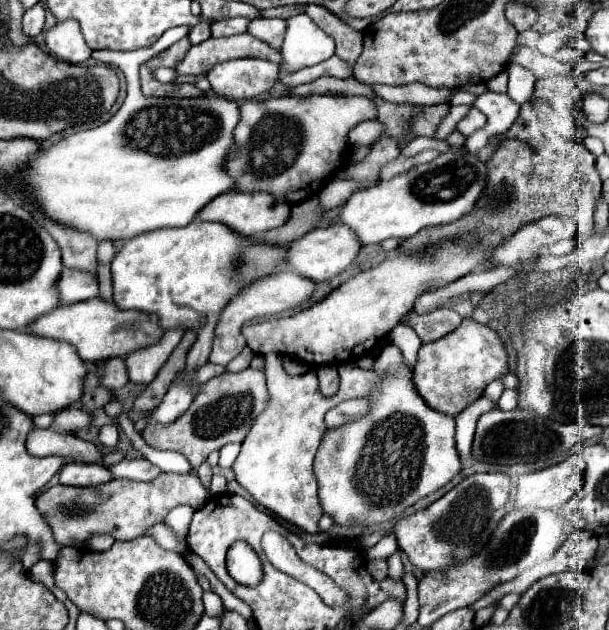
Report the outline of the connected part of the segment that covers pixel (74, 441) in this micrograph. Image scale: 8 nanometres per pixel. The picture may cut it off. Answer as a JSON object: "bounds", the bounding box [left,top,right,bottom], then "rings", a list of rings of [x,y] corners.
{"bounds":[27,430,101,462],"rings":[[[31,430],[27,436],[27,452],[33,456],[73,456],[83,462],[101,462],[101,452],[91,444],[73,434],[47,430]]]}

